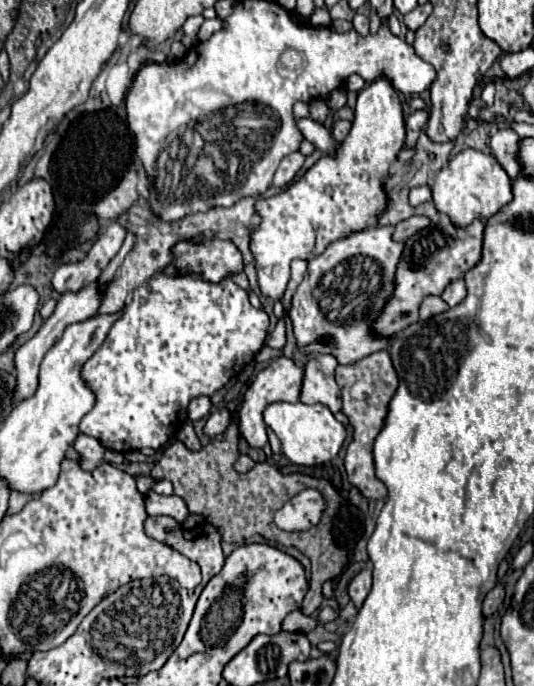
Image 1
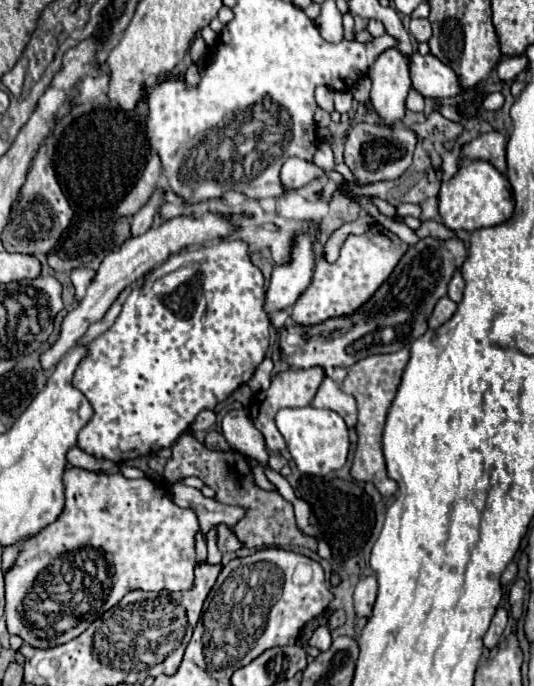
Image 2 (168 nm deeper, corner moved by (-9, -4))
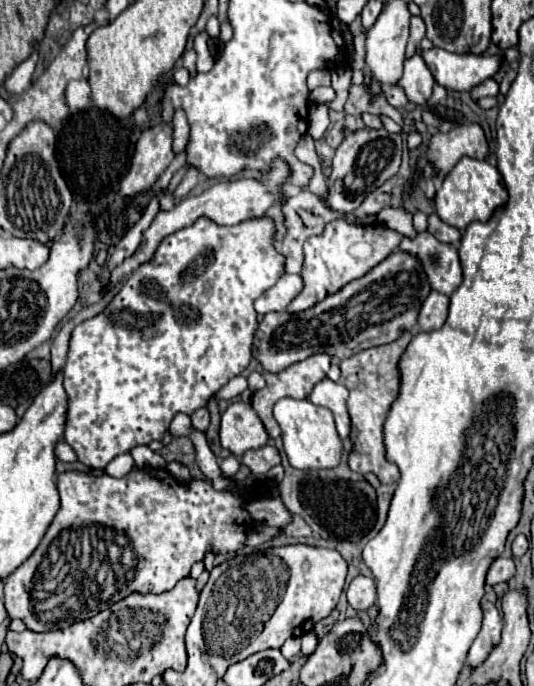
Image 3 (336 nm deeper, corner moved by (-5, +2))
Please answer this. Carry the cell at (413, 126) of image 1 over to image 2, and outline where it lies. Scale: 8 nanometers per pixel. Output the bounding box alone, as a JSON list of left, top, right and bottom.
[345,124,417,186]

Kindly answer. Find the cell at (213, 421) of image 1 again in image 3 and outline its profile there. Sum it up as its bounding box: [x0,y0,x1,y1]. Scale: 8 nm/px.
[219,402,269,458]

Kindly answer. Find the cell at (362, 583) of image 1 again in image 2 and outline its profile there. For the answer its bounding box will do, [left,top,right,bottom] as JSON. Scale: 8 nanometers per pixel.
[353,576,377,616]

